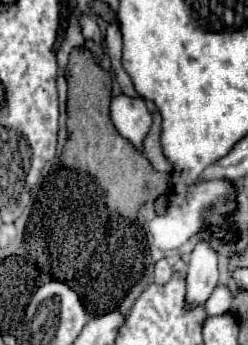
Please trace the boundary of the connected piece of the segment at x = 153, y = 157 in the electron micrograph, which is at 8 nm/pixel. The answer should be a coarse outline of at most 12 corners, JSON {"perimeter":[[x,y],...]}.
{"perimeter":[[152,114],[144,138],[144,156],[158,172],[172,172],[160,148],[162,118]]}

